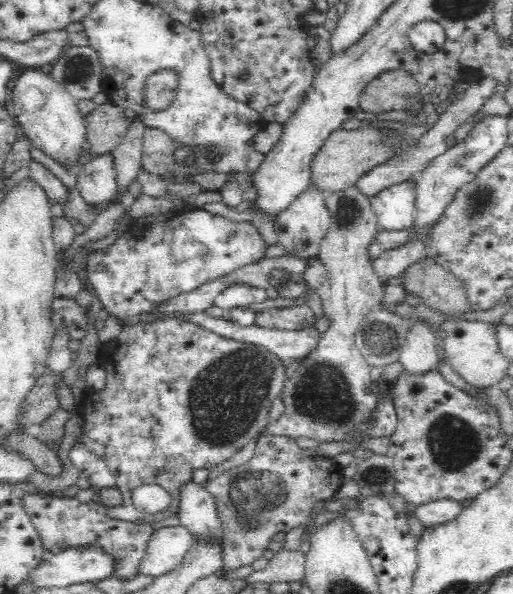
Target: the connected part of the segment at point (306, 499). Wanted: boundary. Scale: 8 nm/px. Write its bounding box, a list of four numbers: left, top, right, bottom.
[207,433,344,569]

